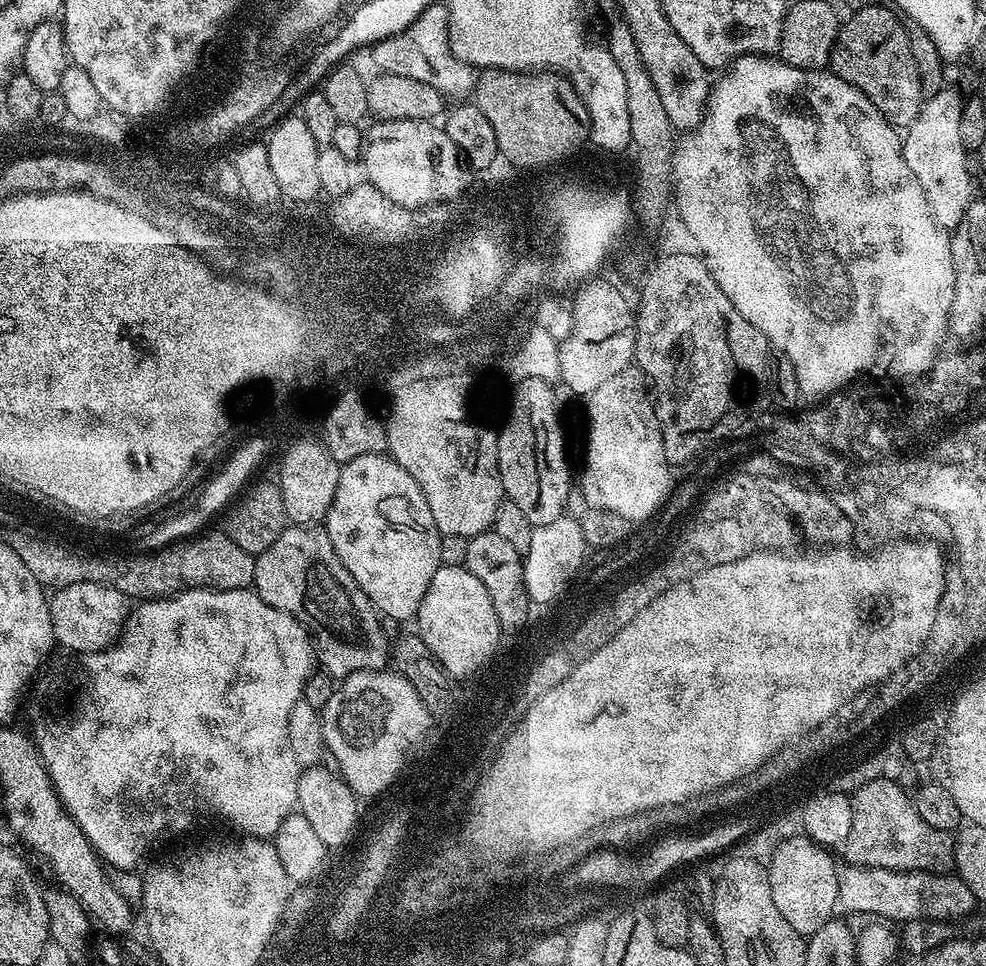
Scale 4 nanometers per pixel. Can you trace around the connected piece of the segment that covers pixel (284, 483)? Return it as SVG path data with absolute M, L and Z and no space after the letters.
M314 438L310 442L297 439L293 443L280 464L278 483L282 506L291 523L320 524L327 517L334 502L334 490L338 490L341 465L337 464L319 439Z

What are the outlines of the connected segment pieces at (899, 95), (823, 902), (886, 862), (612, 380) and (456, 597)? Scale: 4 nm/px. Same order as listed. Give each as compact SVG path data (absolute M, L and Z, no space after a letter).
M877 3L856 9L860 16L848 25L836 47L835 74L850 82L850 86L862 90L893 126L904 130L918 119L926 97L918 74L918 62L914 62L913 37L904 29L905 21L889 8Z
M797 834L789 840L784 840L772 852L772 861L767 861L768 877L770 878L770 894L774 894L774 906L778 906L778 911L782 914L782 918L786 918L786 922L790 922L790 926L794 926L794 930L798 930L798 934L802 937L809 937L822 930L822 926L826 926L826 922L833 919L834 913L837 911L838 901L840 898L840 877L838 875L838 864L832 861L832 856L827 847L813 844L807 836Z
M892 780L866 782L850 796L854 818L850 821L850 834L842 845L845 861L861 868L885 868L891 872L943 872L951 873L956 866L956 842L949 833L934 830L918 814L916 801L905 789Z
M629 366L606 378L586 397L588 457L582 464L587 468L590 498L595 504L615 508L627 517L652 518L672 488L673 469L664 453L660 417L649 393L644 393L644 384L646 388L643 370Z
M441 566L436 571L416 611L414 624L421 638L436 649L437 656L453 672L468 672L476 664L481 665L489 653L496 654L493 645L496 621L493 620L490 594L486 594L486 586L463 566Z

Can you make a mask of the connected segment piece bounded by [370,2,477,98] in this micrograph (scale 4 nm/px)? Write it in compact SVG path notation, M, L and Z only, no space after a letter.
M432 3L408 28L394 34L392 37L385 38L385 40L373 43L370 51L372 51L372 60L377 64L377 69L380 72L393 72L394 74L402 74L406 78L414 78L418 82L426 82L426 86L434 86L434 90L438 90L441 96L445 98L451 98L451 96L464 98L467 97L464 96L467 92L469 95L475 89L477 73L472 65L467 64L465 60L459 60L450 46L450 38L448 37L448 10L443 3Z

